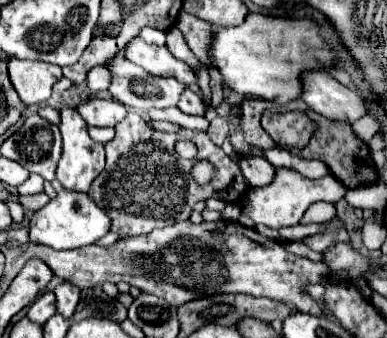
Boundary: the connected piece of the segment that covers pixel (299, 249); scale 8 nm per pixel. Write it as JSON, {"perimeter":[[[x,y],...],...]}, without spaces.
{"perimeter":[[[292,240],[292,242],[288,242],[288,244],[280,242],[280,246],[282,246],[286,252],[292,252],[292,254],[296,254],[296,256],[304,256],[304,258],[310,258],[310,260],[322,260],[318,252],[310,250],[306,244],[302,244],[302,242],[298,242],[298,240]]]}

